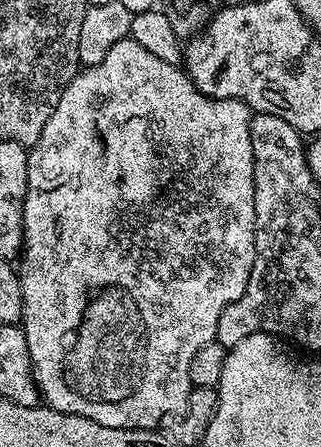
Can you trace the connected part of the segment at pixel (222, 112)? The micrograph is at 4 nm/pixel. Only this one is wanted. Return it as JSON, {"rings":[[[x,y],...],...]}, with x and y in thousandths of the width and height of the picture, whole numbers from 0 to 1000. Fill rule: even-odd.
{"rings":[[[405,81],[380,85],[364,98],[352,98],[352,107],[340,107],[340,116],[327,125],[327,134],[315,134],[315,143],[249,154],[190,206],[190,224],[178,224],[178,242],[165,242],[165,260],[153,260],[128,304],[109,315],[109,324],[93,329],[84,347],[84,436],[72,450],[72,555],[65,575],[53,586],[65,662],[72,664],[65,727],[78,743],[78,761],[90,774],[97,828],[109,834],[109,855],[121,861],[131,897],[156,908],[162,917],[202,922],[206,926],[237,926],[240,931],[277,931],[277,940],[302,940],[302,949],[327,949],[340,957],[467,964],[470,953],[489,951],[517,926],[533,926],[542,917],[567,919],[579,911],[586,888],[601,870],[583,823],[589,805],[614,779],[673,763],[679,747],[670,745],[682,738],[682,711],[688,720],[707,687],[735,673],[738,653],[754,653],[769,642],[782,584],[794,575],[785,262],[788,248],[782,239],[766,237],[741,219],[676,219],[632,208],[629,201],[620,201],[595,186],[579,154],[502,134],[502,125],[483,125],[461,110],[439,107],[439,98],[427,98],[427,89],[414,89]]]}

